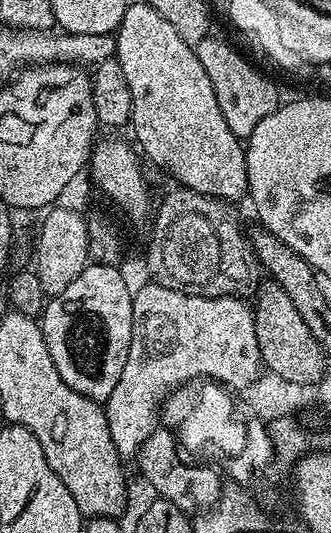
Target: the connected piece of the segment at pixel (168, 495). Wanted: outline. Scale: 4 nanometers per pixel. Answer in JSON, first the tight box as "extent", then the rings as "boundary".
{"extent":[135,426,222,512],"boundary":[[[160,426],[142,444],[141,450],[135,457],[135,463],[158,497],[173,501],[187,512],[199,512],[214,507],[222,491],[222,478],[219,478],[210,465],[185,464],[179,454],[181,455],[181,452],[176,435],[168,427]]]}

